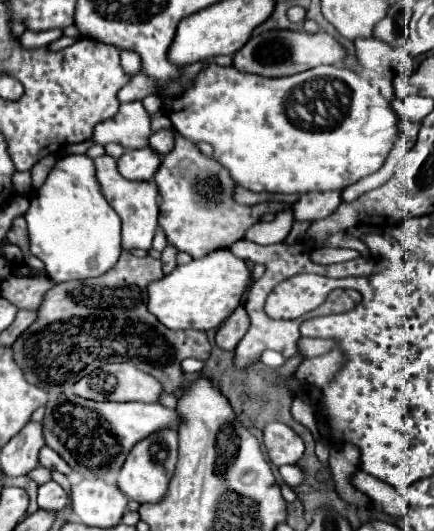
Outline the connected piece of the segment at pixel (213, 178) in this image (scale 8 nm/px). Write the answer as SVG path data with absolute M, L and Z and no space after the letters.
M175 132L175 148L171 154L161 158L161 166L155 172L155 182L163 198L159 226L163 228L169 244L177 250L189 252L193 258L203 258L217 248L229 248L233 242L241 240L265 212L271 212L269 202L255 206L239 206L233 202L231 194L235 182L229 172L213 158L203 156L199 148L179 132Z

